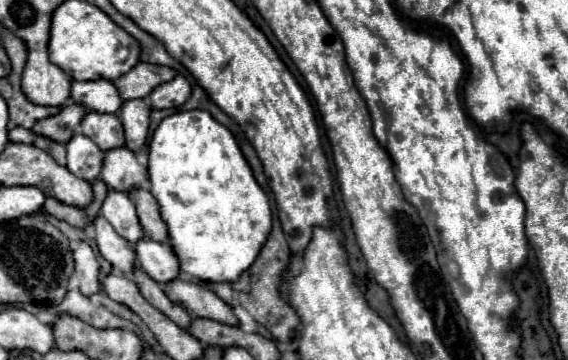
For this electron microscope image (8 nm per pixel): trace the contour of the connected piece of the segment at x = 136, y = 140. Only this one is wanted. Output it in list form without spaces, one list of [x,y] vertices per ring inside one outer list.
[[[129,99],[123,101],[119,109],[119,119],[125,131],[125,147],[131,151],[139,151],[145,145],[149,133],[149,107],[143,99]]]

